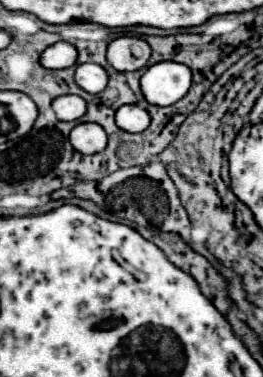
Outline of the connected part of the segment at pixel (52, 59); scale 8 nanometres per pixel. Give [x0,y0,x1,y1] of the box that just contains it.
[40,42,78,70]

